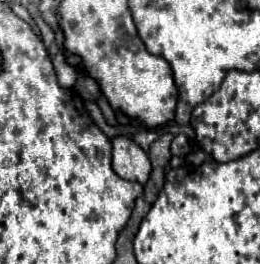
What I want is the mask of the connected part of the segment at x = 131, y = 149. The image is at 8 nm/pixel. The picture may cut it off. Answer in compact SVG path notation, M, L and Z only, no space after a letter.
M113 137L113 169L117 175L129 181L145 183L151 173L151 163L147 153L129 137Z

